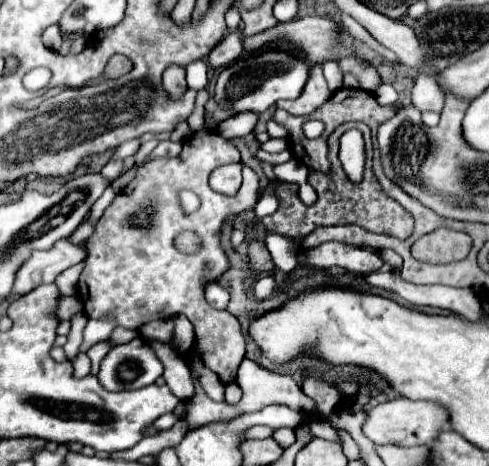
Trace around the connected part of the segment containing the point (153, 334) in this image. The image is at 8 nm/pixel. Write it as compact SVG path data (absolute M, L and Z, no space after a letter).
M173 319L157 320L146 324L146 326L142 326L140 334L146 336L146 338L152 338L152 340L170 342L170 338L172 338L172 330L174 330Z

